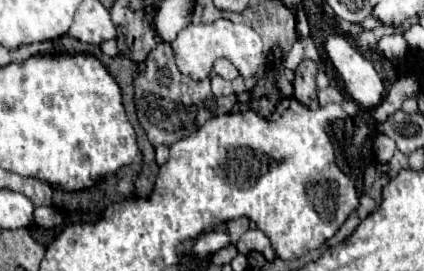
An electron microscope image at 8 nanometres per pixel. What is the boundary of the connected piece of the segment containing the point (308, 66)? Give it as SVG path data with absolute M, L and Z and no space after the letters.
M302 60L300 66L294 70L294 98L302 102L310 110L318 110L318 96L316 96L316 72L318 64L314 60Z

